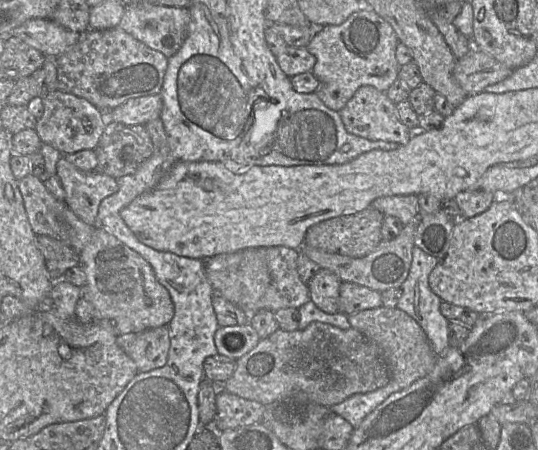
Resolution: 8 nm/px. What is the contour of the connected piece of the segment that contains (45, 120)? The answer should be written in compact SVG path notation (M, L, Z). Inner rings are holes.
M56 90L43 97L43 113L37 119L35 130L42 143L52 146L62 155L67 155L80 150L94 150L104 132L106 123L104 112L89 101Z

